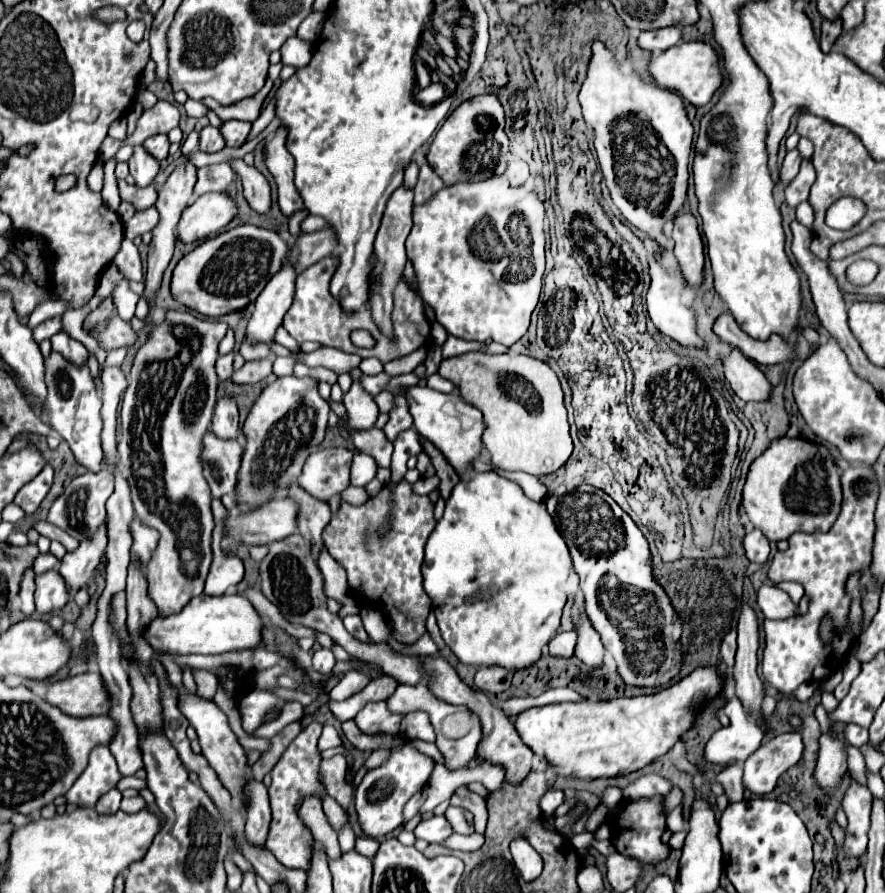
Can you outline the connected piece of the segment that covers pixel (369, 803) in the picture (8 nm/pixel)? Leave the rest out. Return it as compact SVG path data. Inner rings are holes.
M402 744L390 750L388 760L366 772L362 784L356 788L356 812L360 826L368 838L384 838L404 824L404 806L406 802L420 792L434 770L434 760L420 754L414 746Z

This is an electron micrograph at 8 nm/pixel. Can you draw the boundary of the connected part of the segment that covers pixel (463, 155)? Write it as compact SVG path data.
M494 94L474 96L462 102L438 130L428 150L428 164L446 186L456 182L478 182L506 170L508 138L504 134L504 108Z

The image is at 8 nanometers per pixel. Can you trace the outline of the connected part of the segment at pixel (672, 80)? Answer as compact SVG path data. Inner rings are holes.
M680 42L680 46L668 48L664 54L652 58L650 74L658 82L658 86L678 92L694 106L706 106L716 90L724 84L724 76L718 64L718 52L708 42Z

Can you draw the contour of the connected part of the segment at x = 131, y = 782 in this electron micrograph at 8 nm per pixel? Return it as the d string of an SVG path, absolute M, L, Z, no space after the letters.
M132 776L132 778L122 778L120 782L118 782L118 786L116 786L120 792L124 792L126 788L136 788L136 790L142 790L142 788L146 788L146 780L140 780L140 778L136 778L136 776Z

